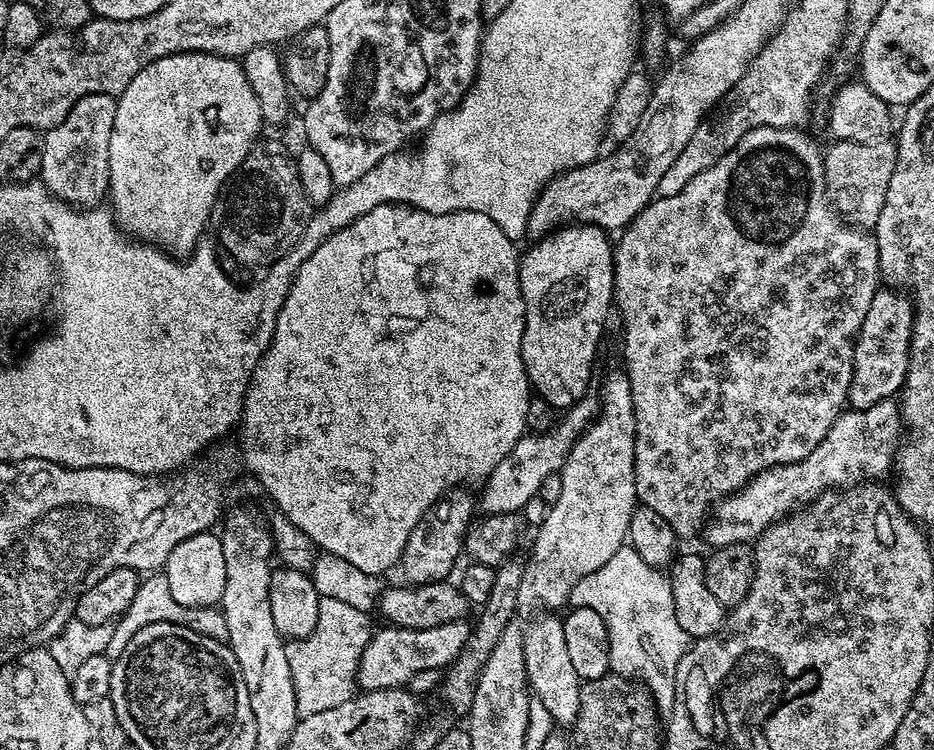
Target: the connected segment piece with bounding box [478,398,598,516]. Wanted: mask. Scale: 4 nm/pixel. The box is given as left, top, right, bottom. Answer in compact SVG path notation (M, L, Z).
M585 398L567 409L563 413L564 420L558 421L549 432L542 433L540 437L532 434L522 437L514 446L514 450L510 450L510 454L489 474L483 485L484 493L478 496L479 511L481 508L481 513L490 516L497 516L503 512L519 513L520 508L526 507L531 500L535 501L539 497L542 482L559 473L573 442L585 432L597 415L597 401L595 404L591 398Z

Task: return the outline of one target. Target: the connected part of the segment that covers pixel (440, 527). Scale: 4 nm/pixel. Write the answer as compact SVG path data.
M449 490L435 500L425 512L420 516L420 521L410 530L410 538L406 542L404 552L400 555L399 567L404 568L404 576L409 585L419 586L422 584L438 584L449 579L452 567L456 564L456 559L464 552L464 535L468 533L470 525L473 523L472 508L474 512L474 496L468 490Z

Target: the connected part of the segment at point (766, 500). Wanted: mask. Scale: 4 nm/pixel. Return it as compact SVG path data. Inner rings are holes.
M883 400L866 410L845 410L830 426L826 438L806 454L796 464L777 464L774 468L767 468L765 472L753 476L738 492L719 501L703 529L702 536L709 540L712 548L721 548L731 544L748 544L760 539L760 535L779 520L792 515L824 492L843 489L845 486L855 486L865 482L876 482L893 471L896 459L896 450L900 447L902 439L902 421L900 409L892 400Z

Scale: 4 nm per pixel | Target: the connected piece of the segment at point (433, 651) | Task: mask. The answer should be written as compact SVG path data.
M462 620L446 622L442 626L434 626L426 630L384 626L381 632L380 629L373 631L372 639L365 646L365 650L361 654L360 664L357 666L356 679L359 687L369 692L383 688L404 688L422 670L447 669L448 665L456 659L456 655L462 650L464 643L468 641L469 631L469 625Z

